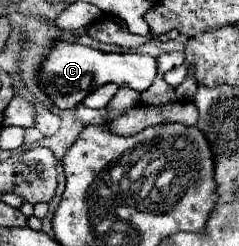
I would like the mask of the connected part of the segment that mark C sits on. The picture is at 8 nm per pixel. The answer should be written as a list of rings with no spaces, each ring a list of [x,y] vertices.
[[[54,41],[44,55],[38,81],[42,91],[54,101],[58,109],[72,109],[84,101],[92,91],[106,83],[116,83],[120,87],[128,87],[134,91],[146,91],[156,77],[156,59],[150,55],[134,55],[134,53],[102,53],[98,49],[70,43],[70,41]]]

